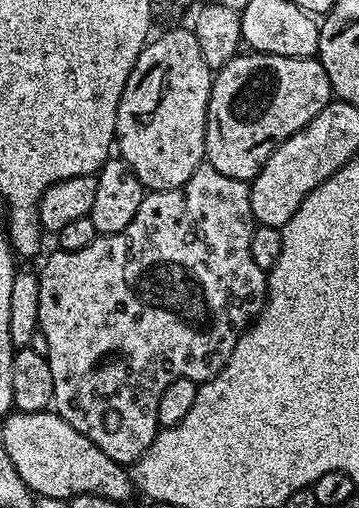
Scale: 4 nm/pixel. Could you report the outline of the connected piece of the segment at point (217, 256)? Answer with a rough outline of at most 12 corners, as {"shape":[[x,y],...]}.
{"shape":[[209,164],[38,271],[57,413],[133,464],[267,301]]}

